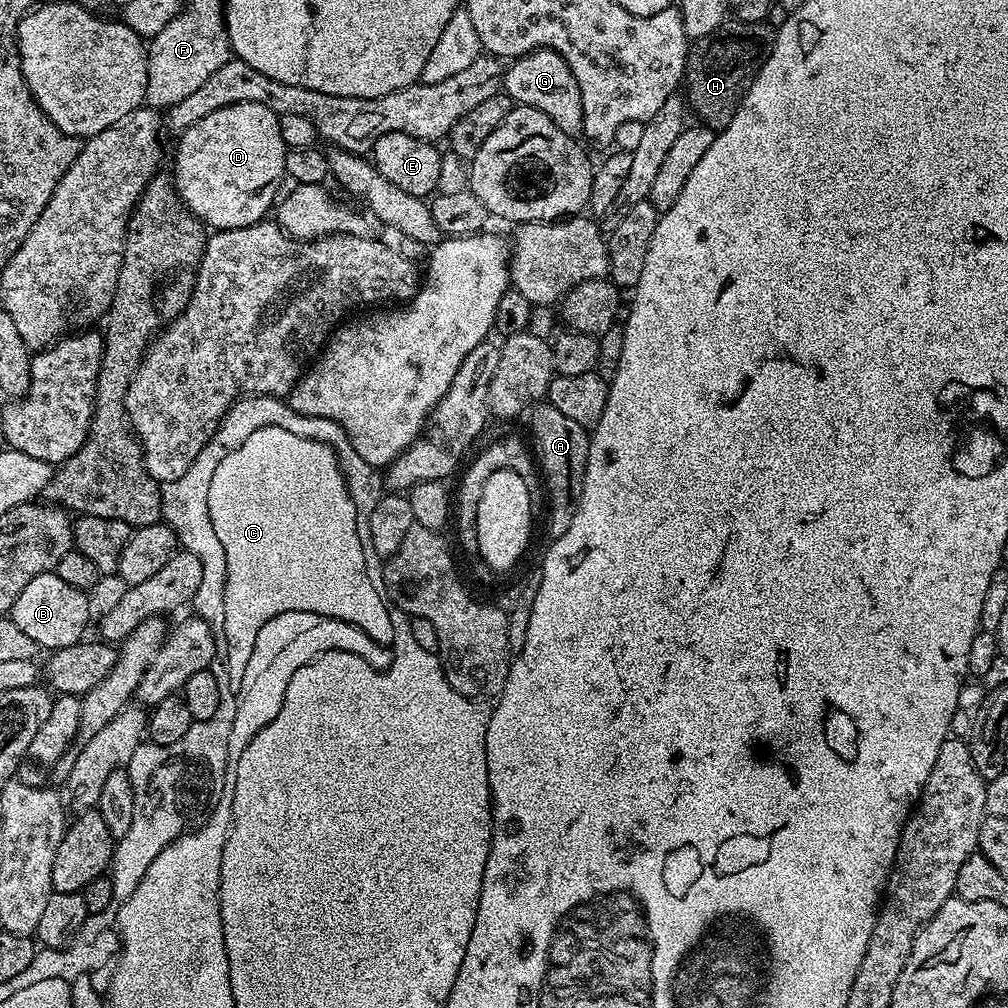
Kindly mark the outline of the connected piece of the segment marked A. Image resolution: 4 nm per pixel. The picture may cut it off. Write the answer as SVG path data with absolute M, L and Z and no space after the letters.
M547 402L541 403L531 413L531 416L532 440L530 439L530 444L534 449L534 460L538 465L539 475L542 477L542 488L544 484L545 490L548 491L549 537L555 538L566 534L566 530L570 530L570 522L574 518L580 501L588 461L590 432L589 429L578 426L578 422L566 418L566 414L554 410L554 406Z

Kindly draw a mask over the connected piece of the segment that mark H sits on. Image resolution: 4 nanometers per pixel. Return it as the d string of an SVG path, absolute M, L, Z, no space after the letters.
M725 22L720 25L714 34L706 34L702 39L695 41L689 47L688 61L684 67L683 87L686 91L686 104L689 109L696 111L695 119L706 128L719 130L725 128L734 118L734 114L740 108L744 95L754 82L758 70L768 58L768 51L774 43L774 32L767 23L741 24L739 22Z

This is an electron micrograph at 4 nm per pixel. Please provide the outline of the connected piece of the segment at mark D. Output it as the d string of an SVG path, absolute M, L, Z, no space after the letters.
M242 102L241 104L231 104L222 110L214 110L214 114L206 114L206 118L202 118L202 122L194 122L194 126L190 126L190 130L179 133L176 144L176 165L170 169L171 175L174 177L176 185L176 193L182 198L185 206L192 211L205 225L212 230L223 230L225 228L245 228L251 224L258 224L265 219L273 211L274 205L277 203L278 195L276 191L280 188L280 183L285 183L284 167L286 166L286 149L282 142L282 130L280 129L280 117L276 113L270 111L266 106L255 104L254 102Z

